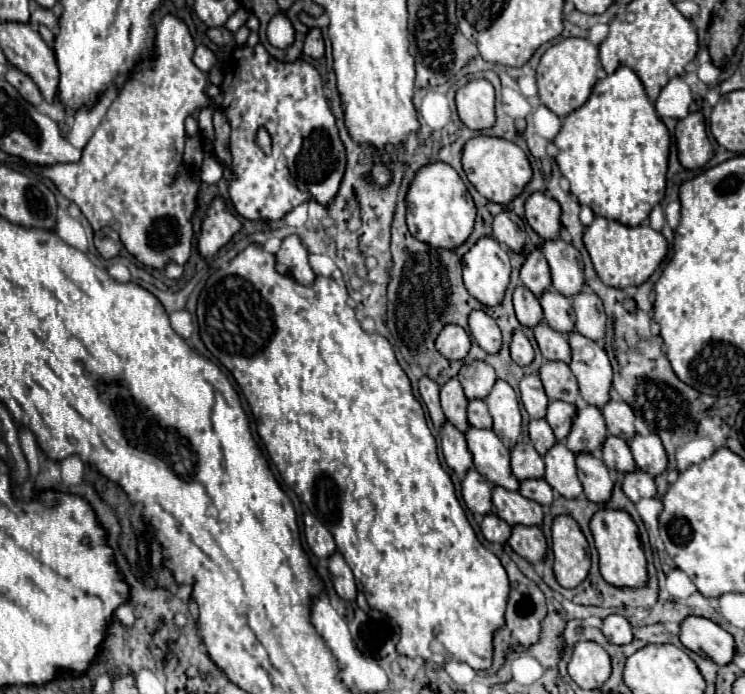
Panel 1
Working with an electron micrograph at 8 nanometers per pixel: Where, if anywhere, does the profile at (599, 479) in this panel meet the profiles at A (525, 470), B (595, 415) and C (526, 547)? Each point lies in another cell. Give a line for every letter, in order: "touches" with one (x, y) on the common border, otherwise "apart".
A: apart
B: touches (588, 452)
C: apart

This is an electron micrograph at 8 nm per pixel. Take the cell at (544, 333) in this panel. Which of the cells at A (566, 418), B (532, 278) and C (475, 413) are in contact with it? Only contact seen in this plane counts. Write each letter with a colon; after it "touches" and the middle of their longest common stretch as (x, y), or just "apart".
A: apart
B: apart
C: apart

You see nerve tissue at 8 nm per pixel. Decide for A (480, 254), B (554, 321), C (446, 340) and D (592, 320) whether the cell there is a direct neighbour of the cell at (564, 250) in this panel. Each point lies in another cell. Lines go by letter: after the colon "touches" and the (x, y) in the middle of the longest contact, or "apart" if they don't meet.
A: apart
B: touches (560, 292)
C: apart
D: touches (578, 292)

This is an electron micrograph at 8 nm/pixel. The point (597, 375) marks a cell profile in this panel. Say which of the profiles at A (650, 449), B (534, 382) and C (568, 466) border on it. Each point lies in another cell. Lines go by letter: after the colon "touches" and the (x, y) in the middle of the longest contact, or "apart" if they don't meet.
A: apart
B: apart
C: apart

